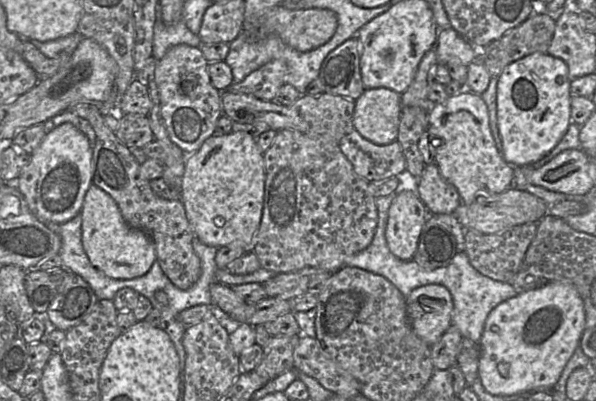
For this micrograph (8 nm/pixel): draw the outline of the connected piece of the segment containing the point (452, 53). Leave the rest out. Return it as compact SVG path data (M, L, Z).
M452 27L439 29L435 45L438 63L462 63L468 66L477 60L477 49Z

